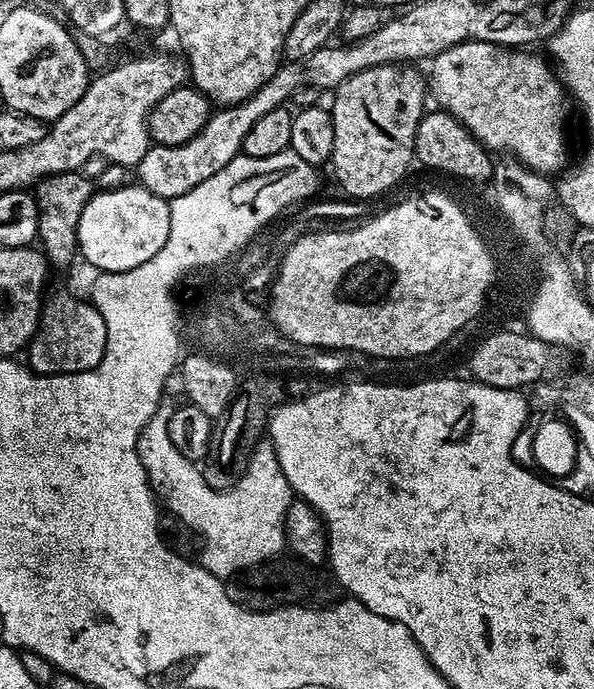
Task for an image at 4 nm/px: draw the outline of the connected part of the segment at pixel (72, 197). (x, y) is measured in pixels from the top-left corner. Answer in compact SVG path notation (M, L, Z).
M107 163L96 178L96 186L84 176L85 173L74 171L62 175L48 176L35 185L36 208L39 210L39 230L37 239L41 249L53 268L69 269L69 266L78 255L79 244L77 242L77 226L81 220L82 210L96 188L99 191L123 188L127 185L129 169L125 164Z

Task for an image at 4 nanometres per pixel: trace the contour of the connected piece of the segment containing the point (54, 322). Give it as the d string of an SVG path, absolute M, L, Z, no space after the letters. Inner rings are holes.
M64 290L45 299L40 325L26 349L27 365L37 375L96 368L105 354L106 324L89 301Z

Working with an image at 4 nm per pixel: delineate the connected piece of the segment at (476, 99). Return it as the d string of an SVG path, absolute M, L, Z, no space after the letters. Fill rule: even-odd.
M481 40L456 44L453 48L447 48L437 54L431 61L430 92L431 95L432 92L436 95L436 100L440 103L437 105L454 118L458 118L462 126L466 126L466 130L470 130L472 137L484 145L489 153L509 152L513 161L523 164L533 172L559 173L569 163L568 136L564 133L564 123L568 120L570 96L563 79L559 75L552 76L553 69L549 61L544 61L532 52L535 51L517 50L512 46Z

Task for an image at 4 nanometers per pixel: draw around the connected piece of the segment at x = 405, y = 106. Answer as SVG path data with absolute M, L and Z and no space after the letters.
M399 63L379 64L346 78L346 82L334 89L333 96L336 97L333 98L332 104L330 103L334 130L330 169L332 168L333 174L336 175L337 182L349 192L349 197L382 195L387 188L394 187L407 174L408 167L414 164L416 131L426 111L426 80L412 68L415 67L401 66Z

